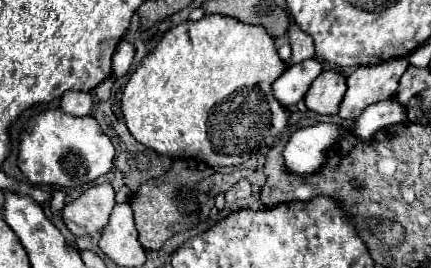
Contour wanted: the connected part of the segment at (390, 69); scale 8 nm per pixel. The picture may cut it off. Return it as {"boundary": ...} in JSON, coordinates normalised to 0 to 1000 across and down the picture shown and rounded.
{"boundary":[[[916,216],[870,246],[833,246],[833,261],[805,291],[805,343],[787,396],[787,440],[824,448],[852,396],[903,373],[944,246],[944,216]]]}

